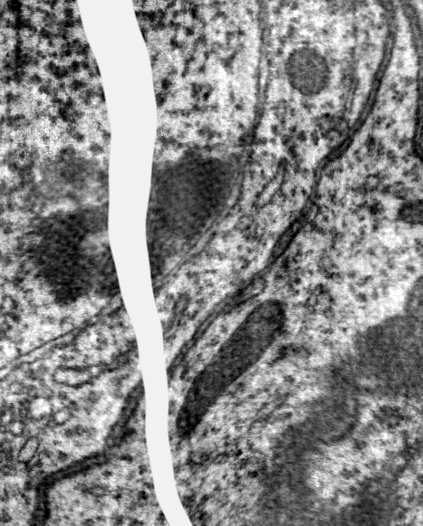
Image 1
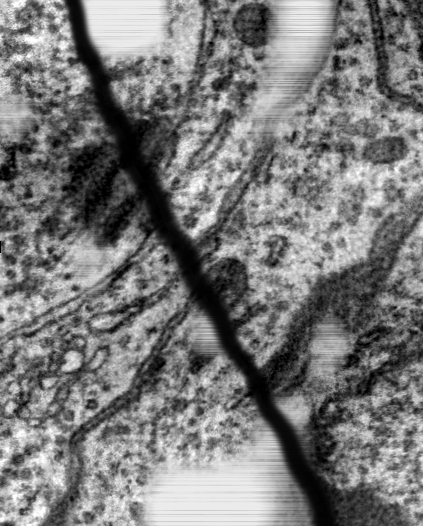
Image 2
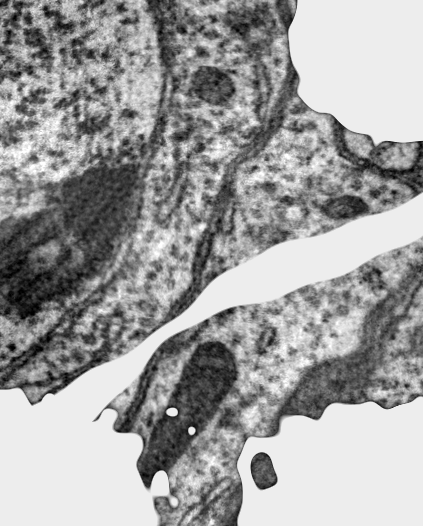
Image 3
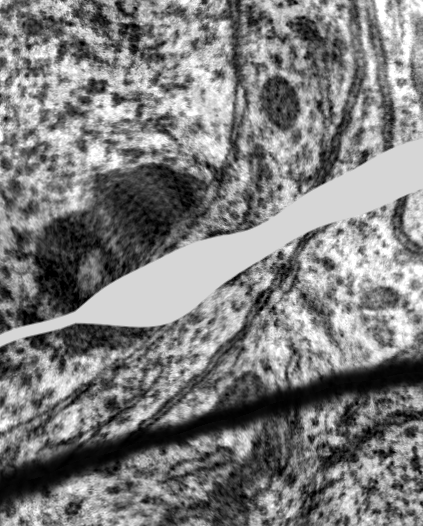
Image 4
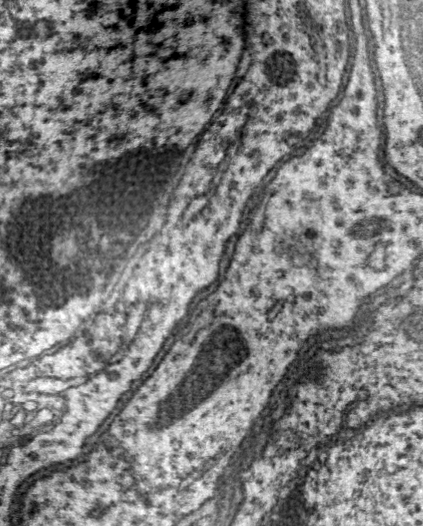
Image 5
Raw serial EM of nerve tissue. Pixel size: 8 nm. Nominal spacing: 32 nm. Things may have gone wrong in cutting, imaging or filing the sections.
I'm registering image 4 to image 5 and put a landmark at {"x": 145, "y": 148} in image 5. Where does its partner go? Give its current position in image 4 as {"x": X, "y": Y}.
{"x": 165, "y": 165}

